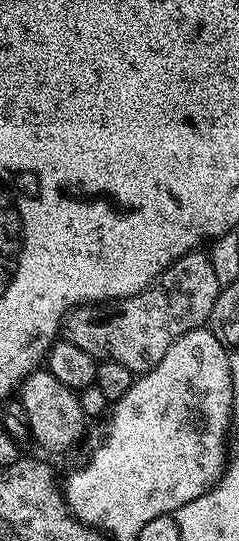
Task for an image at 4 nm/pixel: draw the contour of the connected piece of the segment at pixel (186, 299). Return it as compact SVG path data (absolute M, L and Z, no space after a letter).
M196 250L177 258L159 279L141 294L105 304L80 304L71 309L61 325L62 335L73 346L85 350L96 361L121 362L129 371L142 374L153 370L161 358L185 334L204 327L213 314L220 285L208 253Z

